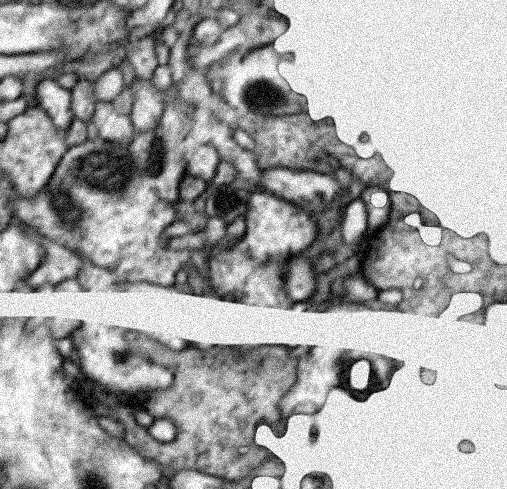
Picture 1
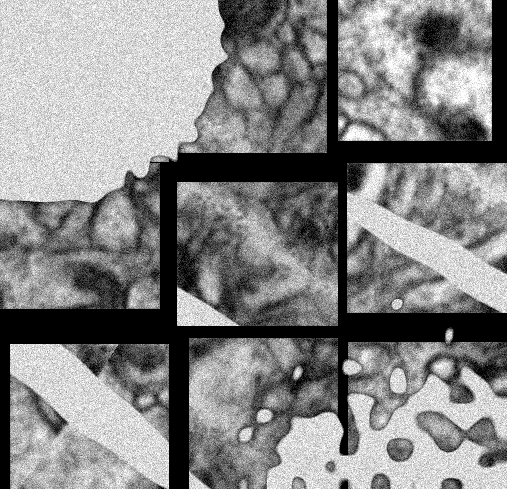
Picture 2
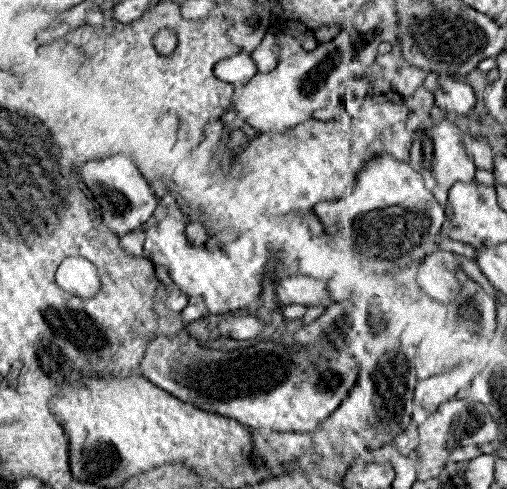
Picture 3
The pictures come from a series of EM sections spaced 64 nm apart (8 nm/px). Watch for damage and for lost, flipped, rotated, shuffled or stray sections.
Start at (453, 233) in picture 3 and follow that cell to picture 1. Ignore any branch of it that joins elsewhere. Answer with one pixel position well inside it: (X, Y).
(28, 155)

